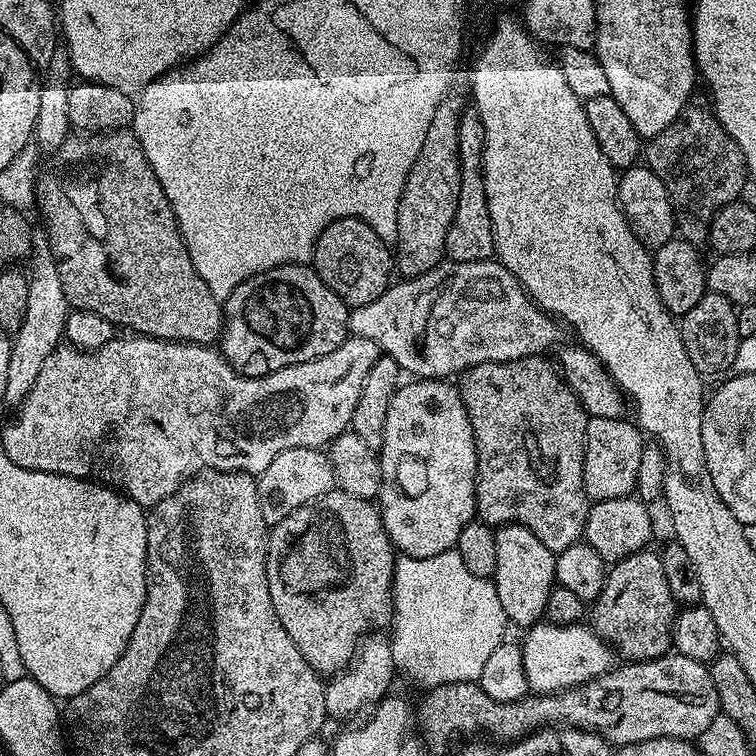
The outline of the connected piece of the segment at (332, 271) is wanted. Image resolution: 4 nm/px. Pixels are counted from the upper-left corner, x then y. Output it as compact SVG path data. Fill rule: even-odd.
M356 216L336 220L318 238L310 261L316 273L349 306L374 302L387 290L394 276L394 252L378 238L372 227Z

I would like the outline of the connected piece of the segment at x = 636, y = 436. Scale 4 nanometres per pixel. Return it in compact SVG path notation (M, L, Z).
M591 417L584 435L584 489L589 501L633 495L645 446L645 433L631 419Z

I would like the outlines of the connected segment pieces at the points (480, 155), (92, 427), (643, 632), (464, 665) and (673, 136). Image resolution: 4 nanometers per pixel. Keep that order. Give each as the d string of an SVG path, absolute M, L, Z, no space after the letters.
M465 107L460 117L460 197L454 222L450 226L446 256L448 260L478 262L493 259L496 247L484 189L484 131L475 107Z
M124 334L121 340L120 337L114 338L95 352L85 352L82 348L71 346L57 346L54 354L46 358L46 363L38 373L38 382L34 382L34 390L30 390L30 394L20 405L18 409L20 417L17 418L16 425L5 430L2 447L13 462L26 470L49 472L59 476L77 476L80 480L95 480L97 484L107 484L123 492L141 506L151 506L162 502L162 498L174 494L183 481L205 470L259 474L266 470L266 466L270 466L270 462L274 462L274 458L278 458L278 454L282 454L282 450L294 446L323 449L331 445L336 437L349 431L354 406L358 406L358 394L362 394L366 374L370 374L370 366L374 366L380 355L382 355L380 349L374 342L370 342L370 338L349 335L348 339L342 342L342 346L338 346L338 350L330 350L330 354L322 354L322 358L295 364L271 372L268 376L241 376L215 347L202 344L186 344L156 340L152 336Z
M645 550L617 560L607 569L602 594L598 594L590 608L590 626L619 655L621 652L625 661L653 660L669 655L672 648L672 624L676 620L677 611L678 601L670 594L670 586L666 586L666 574L662 570L659 555L655 551L652 553L652 550Z
M455 550L434 554L434 558L410 558L401 555L396 562L392 579L392 619L390 643L397 673L409 676L424 684L425 689L437 688L440 684L471 684L479 681L482 668L490 654L506 640L504 631L510 628L506 610L498 598L495 583L489 577L472 574L466 570L466 562Z
M689 102L662 134L646 144L646 166L666 186L676 216L676 231L697 246L708 239L712 220L722 206L741 199L749 179L748 167L736 140L726 134L722 122L707 103Z

